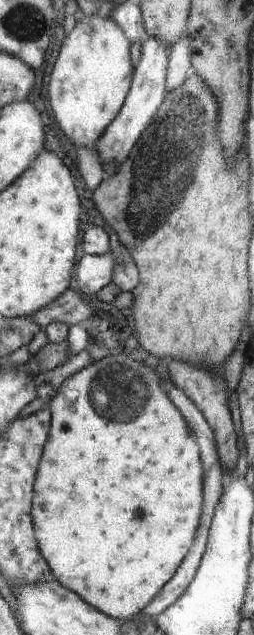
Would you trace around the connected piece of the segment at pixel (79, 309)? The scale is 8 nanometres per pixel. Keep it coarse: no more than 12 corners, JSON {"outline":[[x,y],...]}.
{"outline":[[68,290],[32,319],[45,329],[97,321],[83,293]]}

